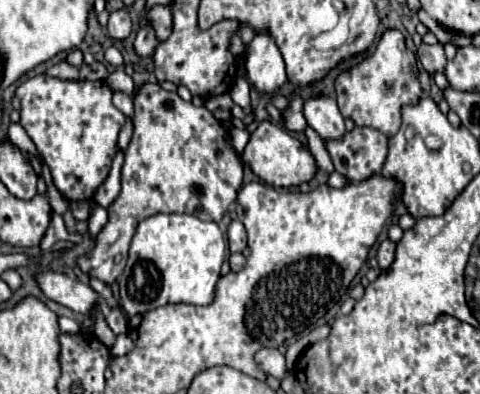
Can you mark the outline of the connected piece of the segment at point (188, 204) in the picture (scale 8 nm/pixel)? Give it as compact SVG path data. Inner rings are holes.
M144 83L134 95L134 133L126 149L126 159L122 167L122 191L118 199L108 207L110 221L96 235L96 245L90 251L92 267L106 267L106 275L90 275L106 285L112 285L126 265L126 253L136 227L142 219L158 213L190 213L204 221L220 221L234 203L238 189L242 185L242 159L230 145L228 129L206 109L194 107L184 101L178 93L164 91L158 83Z

